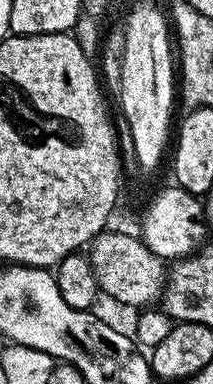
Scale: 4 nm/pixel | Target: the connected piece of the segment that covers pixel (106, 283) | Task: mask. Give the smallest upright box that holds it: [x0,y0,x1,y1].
[89,229,169,309]

